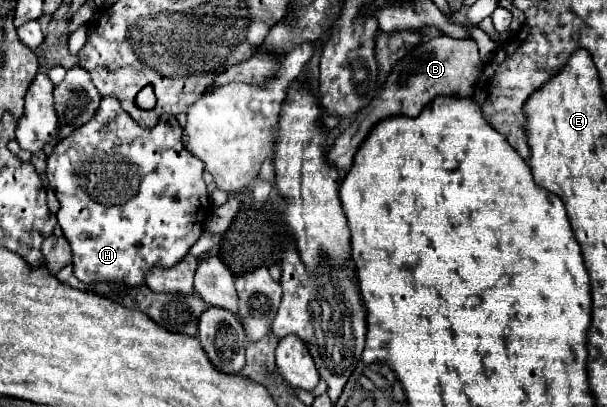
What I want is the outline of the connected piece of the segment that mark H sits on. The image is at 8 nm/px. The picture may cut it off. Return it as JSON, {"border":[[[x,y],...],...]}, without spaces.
{"border":[[[103,98],[95,118],[63,138],[47,158],[47,180],[61,202],[57,220],[71,242],[75,276],[85,286],[101,282],[143,286],[147,272],[179,264],[193,242],[199,240],[213,206],[201,176],[203,162],[183,146],[181,132],[175,116],[163,114],[153,128],[143,128],[131,120],[115,98]]]}

